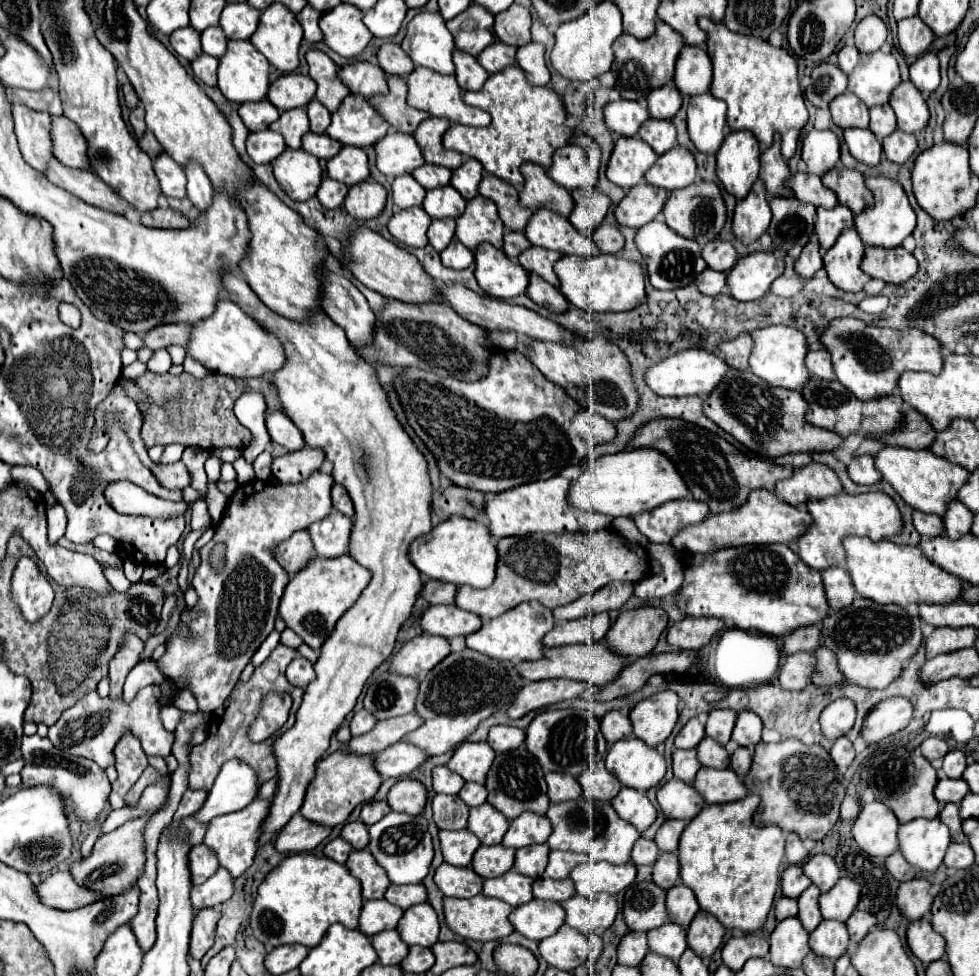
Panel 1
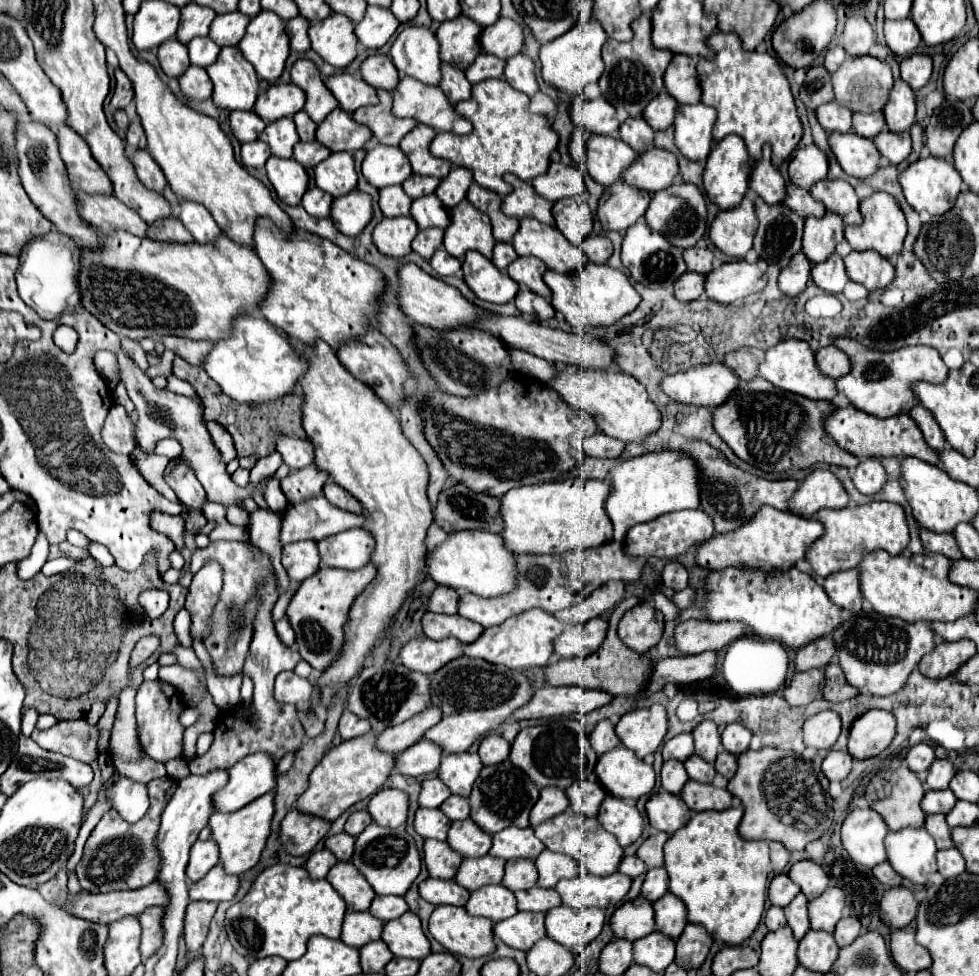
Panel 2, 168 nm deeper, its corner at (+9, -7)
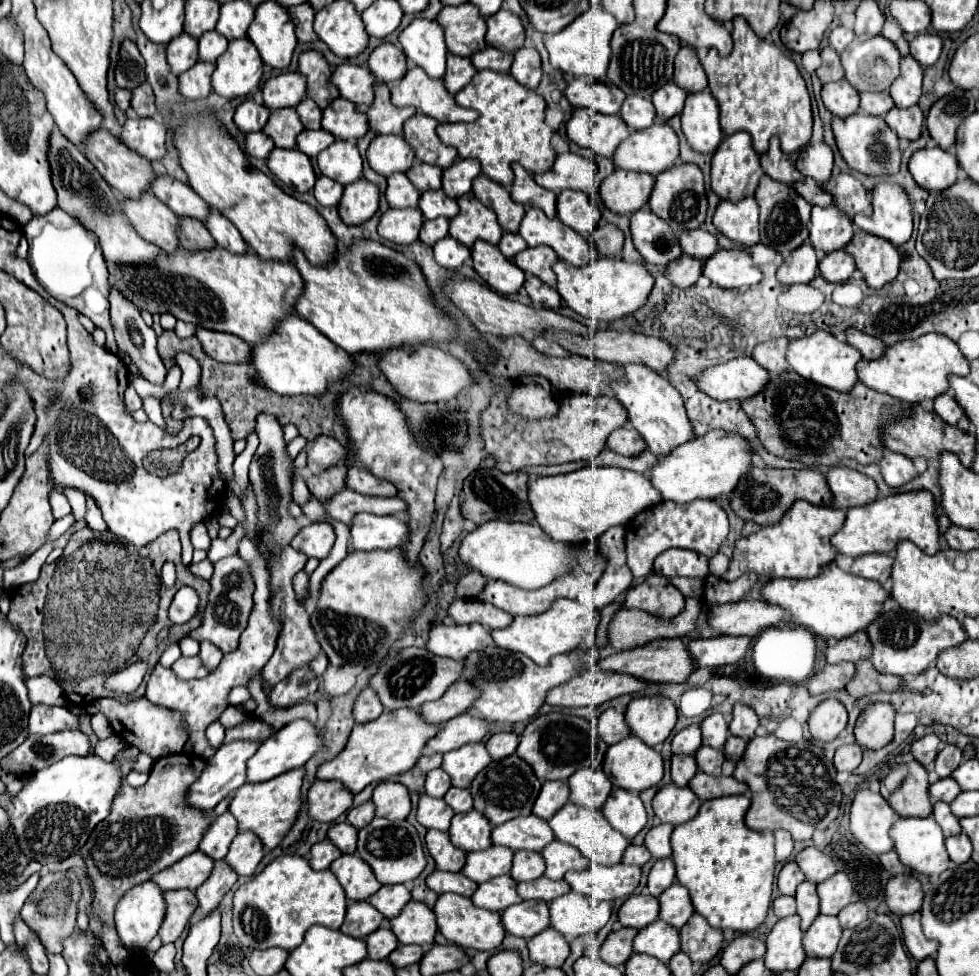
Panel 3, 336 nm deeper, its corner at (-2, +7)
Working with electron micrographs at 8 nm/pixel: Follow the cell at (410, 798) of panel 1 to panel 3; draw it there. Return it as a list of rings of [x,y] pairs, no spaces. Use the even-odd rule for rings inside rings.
[[[395,780],[381,782],[373,792],[375,816],[387,820],[403,820],[411,812],[411,800],[407,796],[407,788]]]

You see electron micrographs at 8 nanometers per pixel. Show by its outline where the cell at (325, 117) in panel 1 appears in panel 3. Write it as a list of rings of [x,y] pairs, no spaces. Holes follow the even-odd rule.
[[[305,98],[295,110],[297,110],[297,114],[299,114],[299,118],[307,130],[319,130],[321,128],[321,110],[313,100]]]

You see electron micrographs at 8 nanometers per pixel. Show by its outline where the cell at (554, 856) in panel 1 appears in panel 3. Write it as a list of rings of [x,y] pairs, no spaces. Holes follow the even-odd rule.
[[[553,840],[549,846],[545,846],[545,850],[541,854],[547,864],[545,876],[551,880],[561,880],[565,876],[565,872],[585,870],[591,864],[577,848],[571,848],[569,844],[563,844],[559,840]]]

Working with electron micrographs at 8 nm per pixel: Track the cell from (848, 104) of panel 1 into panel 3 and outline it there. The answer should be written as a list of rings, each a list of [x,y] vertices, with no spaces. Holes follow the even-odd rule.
[[[841,78],[837,82],[823,84],[821,98],[823,98],[825,108],[833,116],[839,116],[839,118],[851,116],[859,108],[859,92],[855,92],[855,88],[845,78]]]

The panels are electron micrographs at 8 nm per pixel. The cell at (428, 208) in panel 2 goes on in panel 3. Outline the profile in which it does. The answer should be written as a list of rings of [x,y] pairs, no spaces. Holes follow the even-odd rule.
[[[431,190],[431,192],[423,192],[419,198],[419,210],[423,212],[423,216],[427,220],[435,220],[439,216],[445,218],[453,218],[459,214],[459,206],[455,200],[451,200],[449,196],[445,196],[443,190]]]

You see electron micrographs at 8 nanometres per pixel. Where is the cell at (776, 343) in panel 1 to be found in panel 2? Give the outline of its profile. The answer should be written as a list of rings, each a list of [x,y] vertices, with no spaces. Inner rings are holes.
[[[786,338],[786,340],[778,342],[776,346],[768,348],[764,354],[766,356],[758,366],[758,376],[768,380],[770,384],[774,384],[786,392],[800,394],[800,396],[810,398],[810,400],[832,400],[838,394],[834,380],[820,376],[820,372],[816,370],[814,352],[810,350],[808,342],[796,340],[796,338]]]

